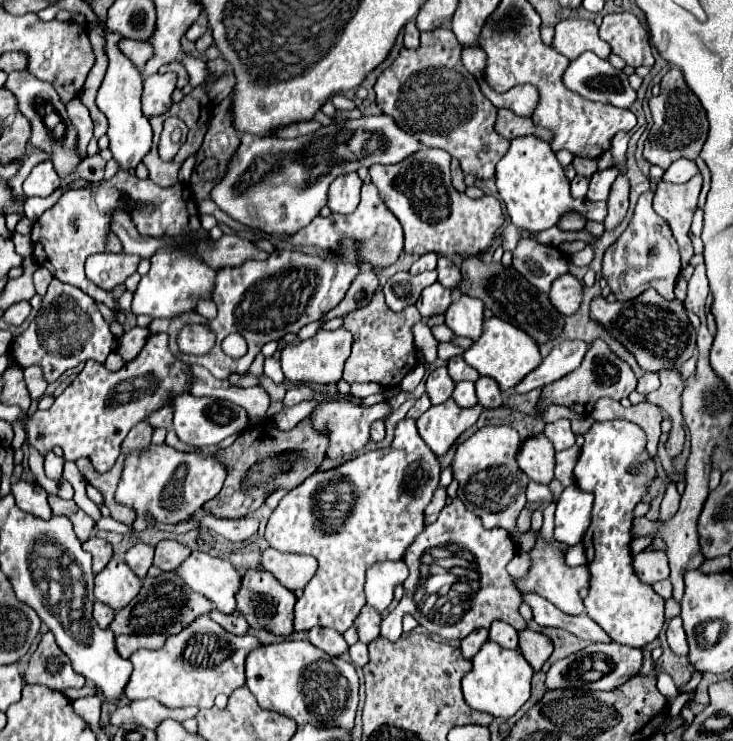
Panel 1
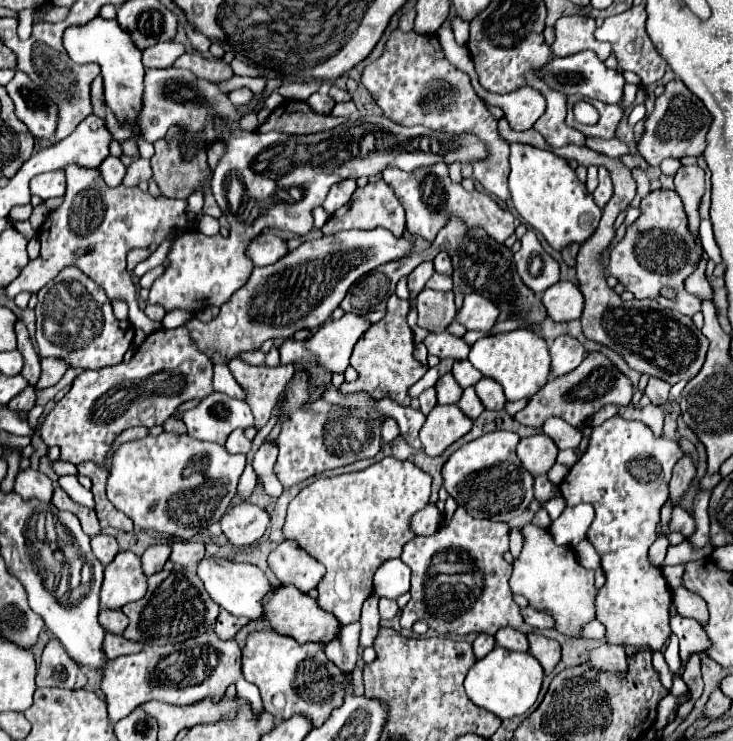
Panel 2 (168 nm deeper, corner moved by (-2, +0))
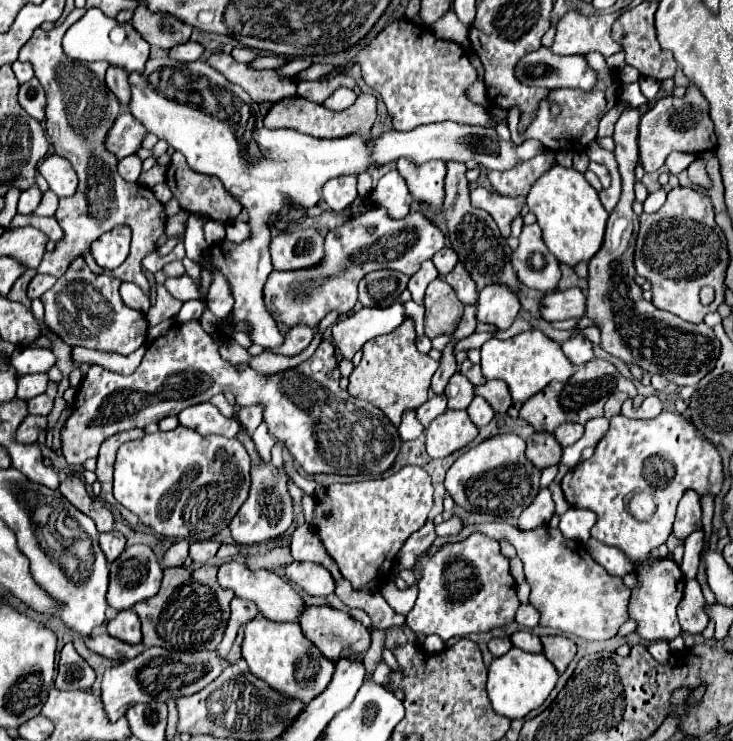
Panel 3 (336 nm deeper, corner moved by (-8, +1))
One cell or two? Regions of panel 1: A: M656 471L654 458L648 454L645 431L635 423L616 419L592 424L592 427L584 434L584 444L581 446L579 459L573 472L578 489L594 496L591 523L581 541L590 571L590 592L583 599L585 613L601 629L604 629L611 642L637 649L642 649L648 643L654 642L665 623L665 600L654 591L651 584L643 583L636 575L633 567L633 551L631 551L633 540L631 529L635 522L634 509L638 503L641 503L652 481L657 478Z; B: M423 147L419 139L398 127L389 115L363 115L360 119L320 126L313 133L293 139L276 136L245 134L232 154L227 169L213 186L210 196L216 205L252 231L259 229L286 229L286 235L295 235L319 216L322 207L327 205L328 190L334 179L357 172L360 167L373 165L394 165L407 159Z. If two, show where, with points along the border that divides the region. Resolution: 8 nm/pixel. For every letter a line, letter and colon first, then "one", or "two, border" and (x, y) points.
A: one
B: one

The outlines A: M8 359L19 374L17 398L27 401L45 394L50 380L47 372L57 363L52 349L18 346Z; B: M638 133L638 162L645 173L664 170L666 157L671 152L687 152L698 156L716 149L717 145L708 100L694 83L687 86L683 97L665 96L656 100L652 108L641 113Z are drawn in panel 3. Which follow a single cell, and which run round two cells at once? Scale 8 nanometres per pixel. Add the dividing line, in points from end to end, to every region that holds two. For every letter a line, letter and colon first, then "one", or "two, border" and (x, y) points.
A: two, border (46, 373), (36, 372), (19, 375)
B: one

